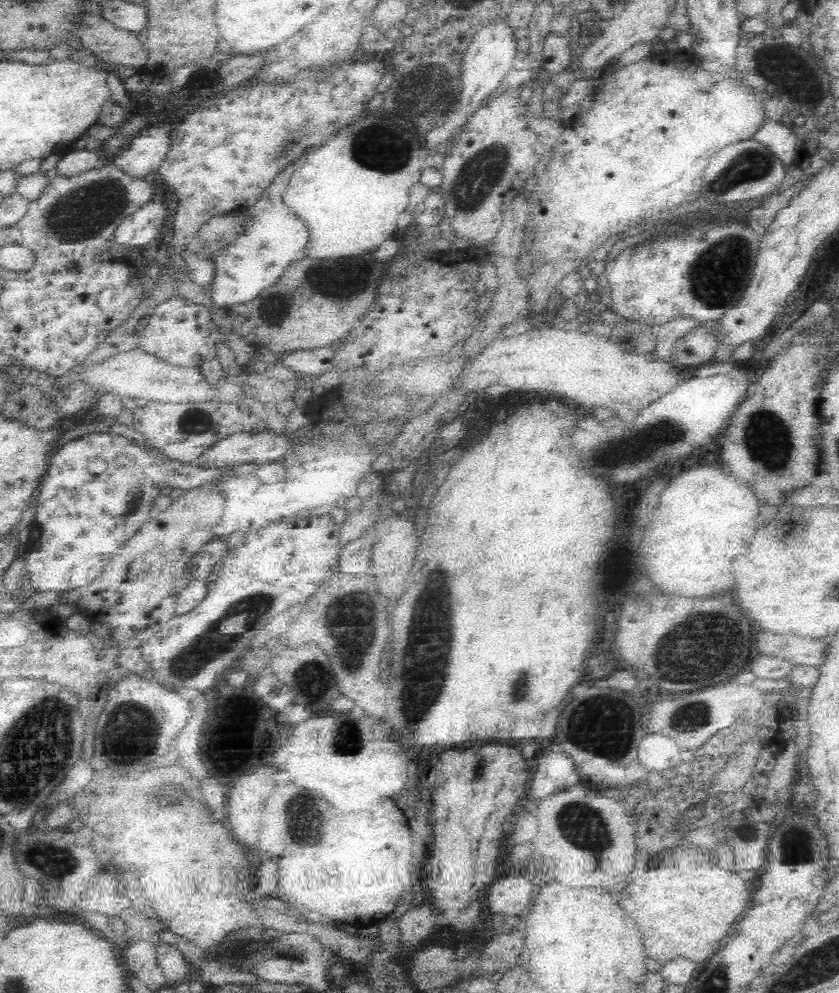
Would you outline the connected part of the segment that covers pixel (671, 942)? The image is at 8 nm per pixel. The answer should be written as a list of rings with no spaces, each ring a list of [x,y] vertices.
[[[664,866],[648,874],[652,876],[652,890],[656,892],[646,892],[646,888],[642,892],[640,886],[632,890],[630,884],[620,894],[620,906],[638,924],[646,954],[654,958],[649,960],[652,966],[664,964],[678,954],[702,966],[725,943],[728,930],[752,900],[740,874],[718,866],[698,866],[688,872],[676,866]]]

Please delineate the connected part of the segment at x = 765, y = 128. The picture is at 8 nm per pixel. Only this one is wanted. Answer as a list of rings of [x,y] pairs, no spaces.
[[[767,117],[762,118],[762,126],[752,138],[767,146],[784,164],[796,168],[800,156],[798,137],[785,124]]]

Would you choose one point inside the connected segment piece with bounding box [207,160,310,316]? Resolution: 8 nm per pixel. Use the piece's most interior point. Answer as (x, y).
(276, 238)

